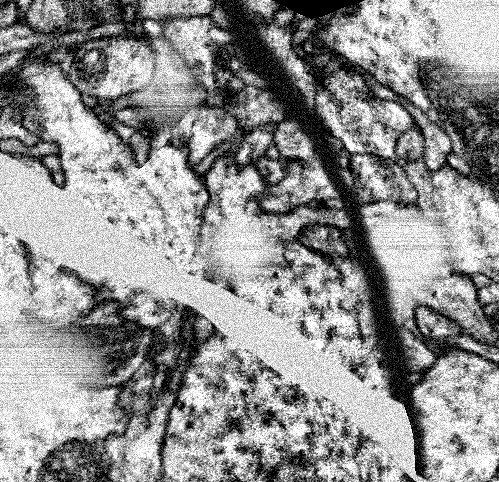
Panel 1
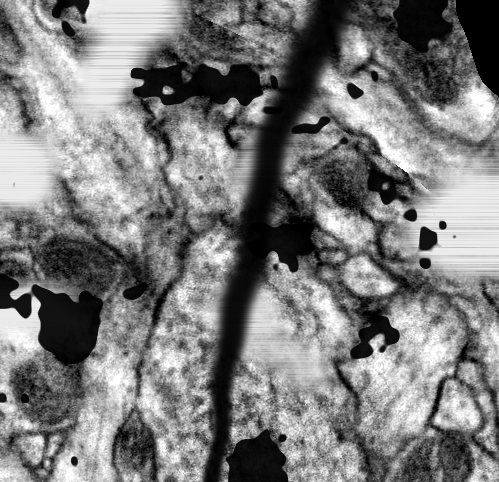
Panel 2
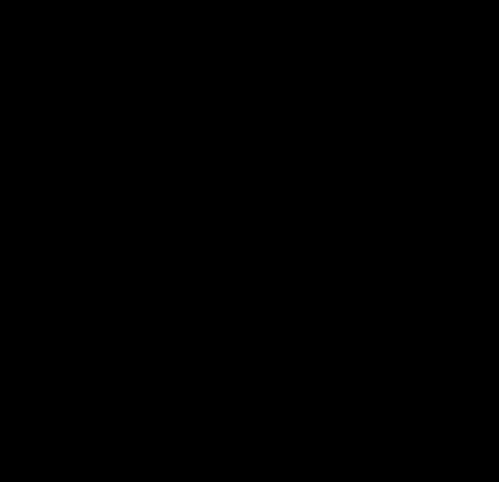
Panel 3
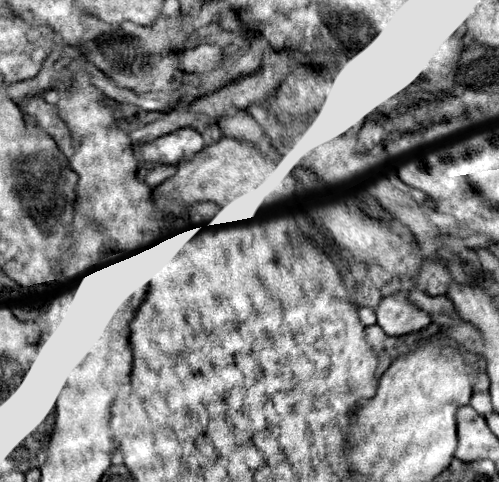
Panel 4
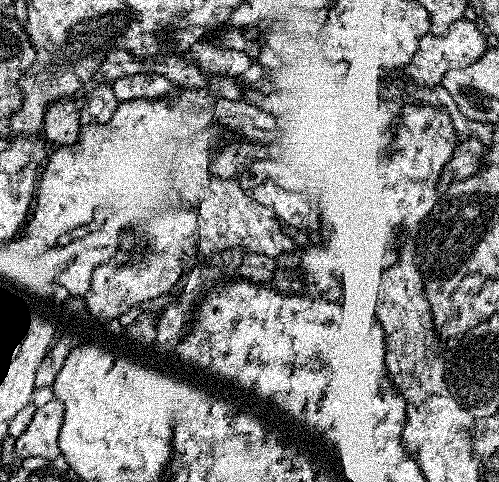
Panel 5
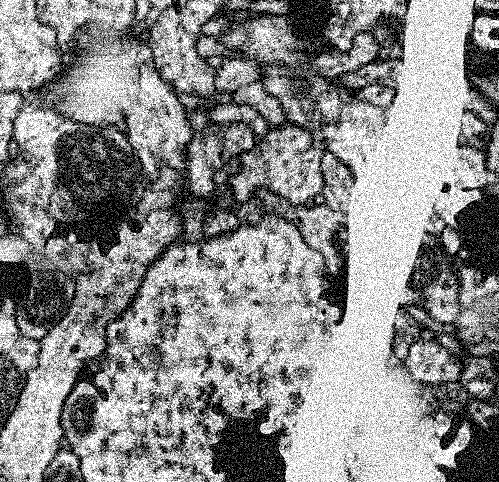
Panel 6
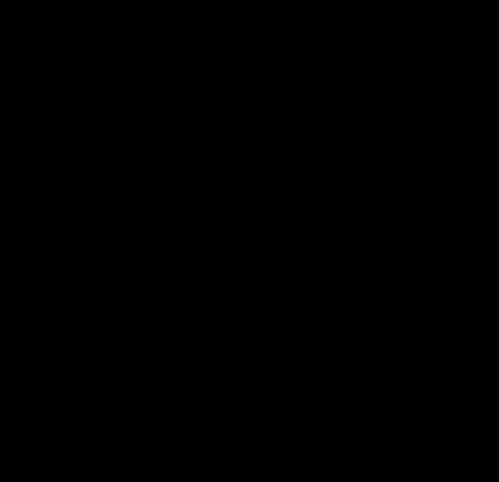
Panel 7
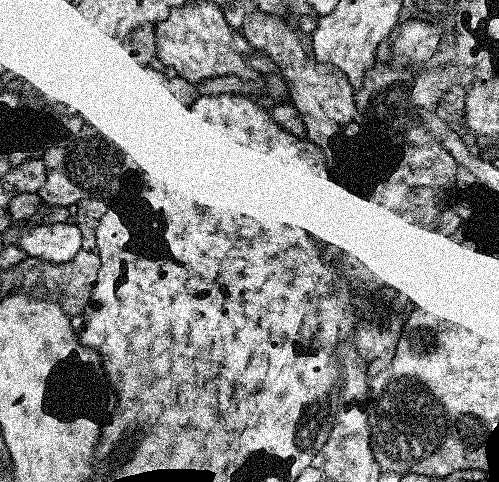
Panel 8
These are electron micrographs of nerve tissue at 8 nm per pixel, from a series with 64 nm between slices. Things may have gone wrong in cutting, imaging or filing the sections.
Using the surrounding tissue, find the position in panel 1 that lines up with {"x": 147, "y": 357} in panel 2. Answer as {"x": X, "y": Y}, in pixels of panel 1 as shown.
{"x": 170, "y": 428}

